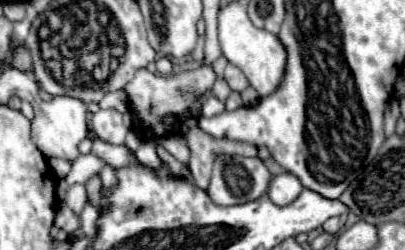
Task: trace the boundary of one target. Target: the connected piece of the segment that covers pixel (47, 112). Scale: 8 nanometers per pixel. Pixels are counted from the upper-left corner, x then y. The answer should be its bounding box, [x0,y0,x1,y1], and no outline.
[20,87,88,163]

